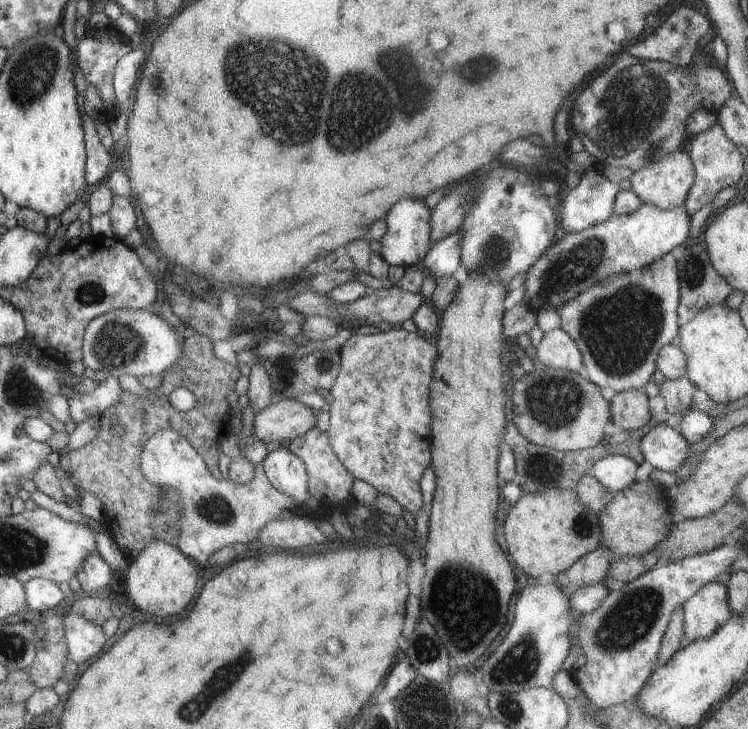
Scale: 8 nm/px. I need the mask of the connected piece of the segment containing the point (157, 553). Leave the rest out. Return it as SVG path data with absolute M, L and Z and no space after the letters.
M164 541L149 542L132 560L126 574L127 595L137 608L144 612L155 614L160 618L178 616L188 608L196 596L196 580L198 570L196 565L180 549Z

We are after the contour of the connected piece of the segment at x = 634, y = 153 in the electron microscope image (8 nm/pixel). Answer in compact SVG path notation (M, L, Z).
M721 37L702 48L697 55L693 55L686 67L670 64L668 61L649 61L632 58L632 55L620 54L616 56L614 64L590 80L580 96L574 100L574 112L570 116L570 124L576 134L583 140L586 152L595 156L600 162L615 167L626 167L637 171L646 165L659 161L663 156L678 150L684 136L688 135L686 120L698 108L716 113L719 108L731 97L732 84L722 66L727 61L727 46Z

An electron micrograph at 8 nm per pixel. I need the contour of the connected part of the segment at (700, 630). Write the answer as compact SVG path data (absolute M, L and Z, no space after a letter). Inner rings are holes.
M718 581L706 583L683 604L683 631L692 641L714 634L731 615L727 586Z

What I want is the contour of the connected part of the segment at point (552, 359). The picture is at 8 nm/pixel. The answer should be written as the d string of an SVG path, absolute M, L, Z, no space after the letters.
M562 329L545 332L536 347L536 358L546 367L583 372L583 356L575 340Z

